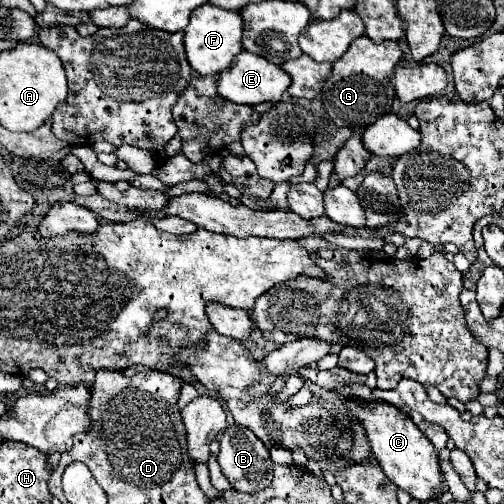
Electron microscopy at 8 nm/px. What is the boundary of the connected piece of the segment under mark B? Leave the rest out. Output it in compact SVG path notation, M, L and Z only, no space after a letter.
M228 426L220 438L220 454L218 464L222 468L222 474L228 478L234 490L238 492L260 492L272 482L272 460L268 454L268 448L246 428Z

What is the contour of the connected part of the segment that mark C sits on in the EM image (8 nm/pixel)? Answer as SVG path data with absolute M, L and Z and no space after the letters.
M348 400L346 406L352 410L352 414L364 424L368 440L372 444L372 454L378 460L380 468L384 474L402 490L408 488L410 496L428 502L428 500L438 500L442 496L442 486L444 486L444 472L440 468L438 452L434 444L416 428L416 424L410 420L408 414L400 412L398 408L376 402L374 408L366 408L354 400Z

